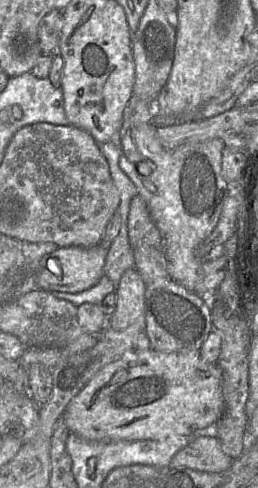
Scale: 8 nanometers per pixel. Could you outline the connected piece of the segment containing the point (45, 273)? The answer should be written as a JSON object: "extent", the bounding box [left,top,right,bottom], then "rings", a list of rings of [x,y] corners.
{"extent":[35,242,109,293],"rings":[[[101,242],[93,247],[63,247],[43,256],[35,271],[38,289],[48,292],[80,293],[99,282],[105,275],[104,265],[109,251]]]}

